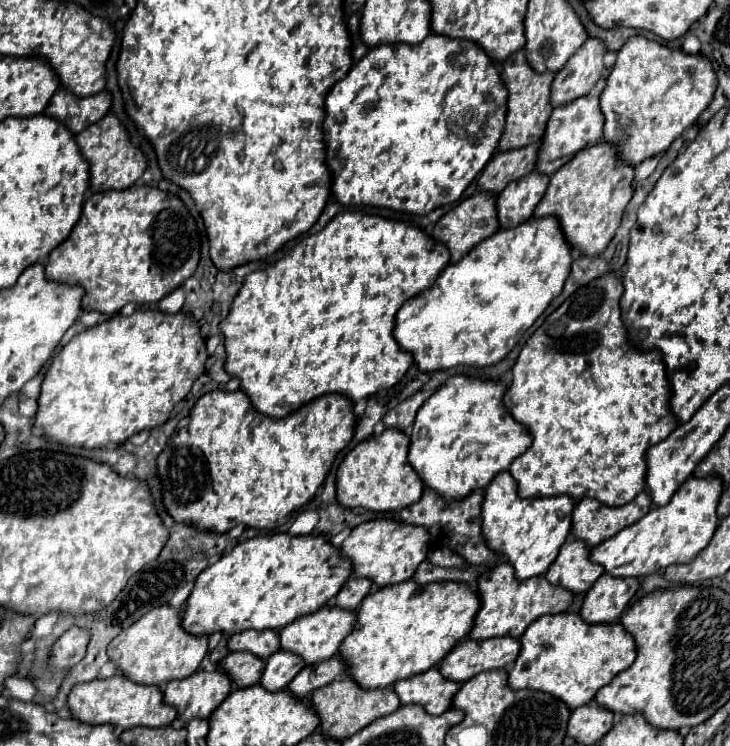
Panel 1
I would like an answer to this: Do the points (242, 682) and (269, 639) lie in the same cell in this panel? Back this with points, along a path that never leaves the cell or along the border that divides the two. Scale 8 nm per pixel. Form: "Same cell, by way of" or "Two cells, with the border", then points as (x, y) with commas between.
Two cells, with the border (231, 653), (238, 653), (238, 651), (253, 653), (256, 657), (262, 658), (264, 661), (266, 661)

